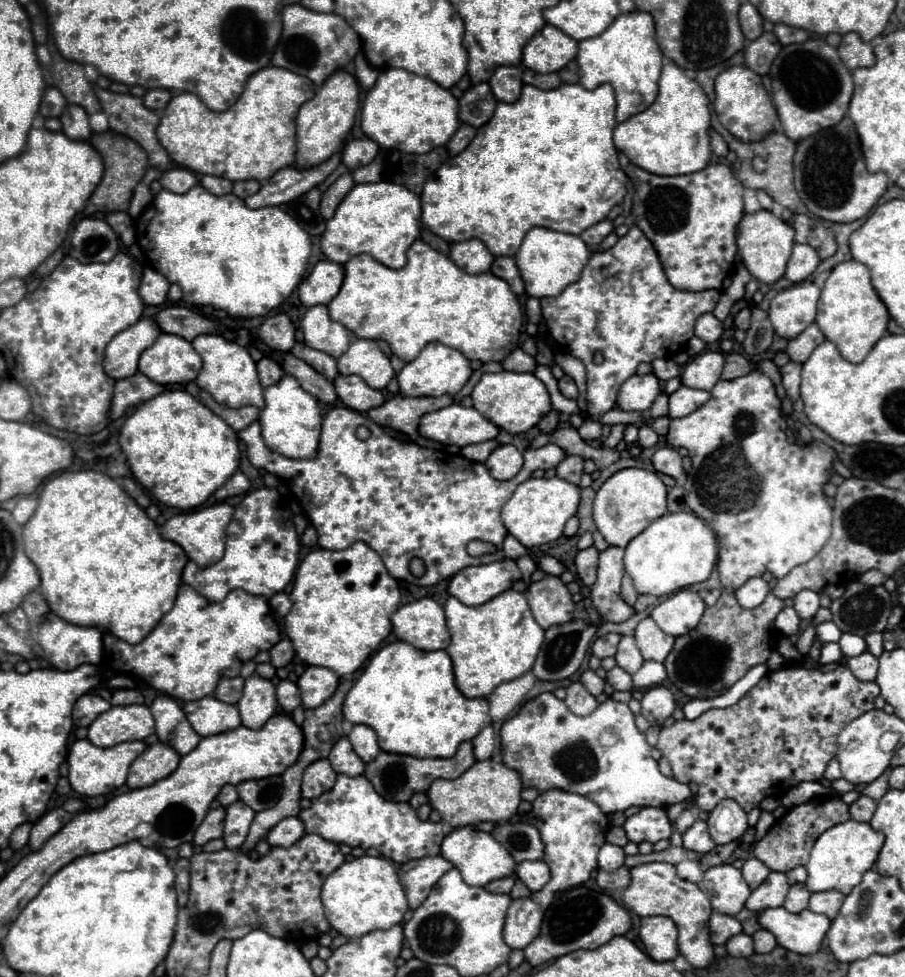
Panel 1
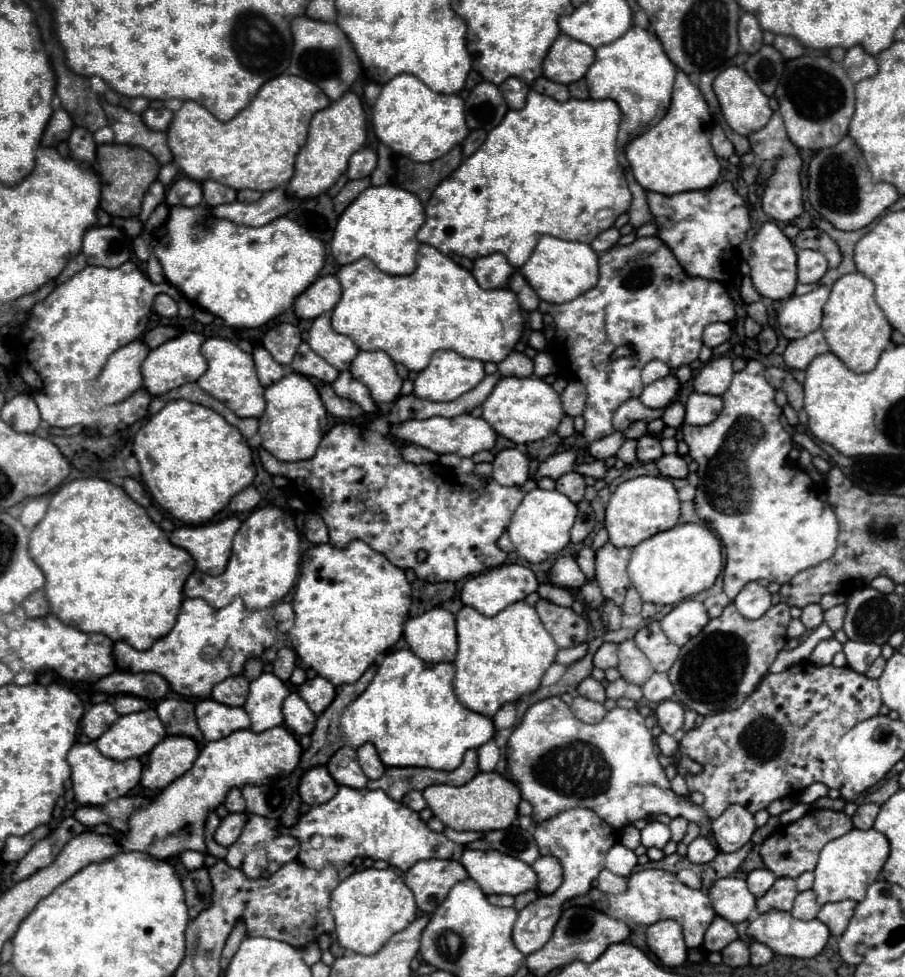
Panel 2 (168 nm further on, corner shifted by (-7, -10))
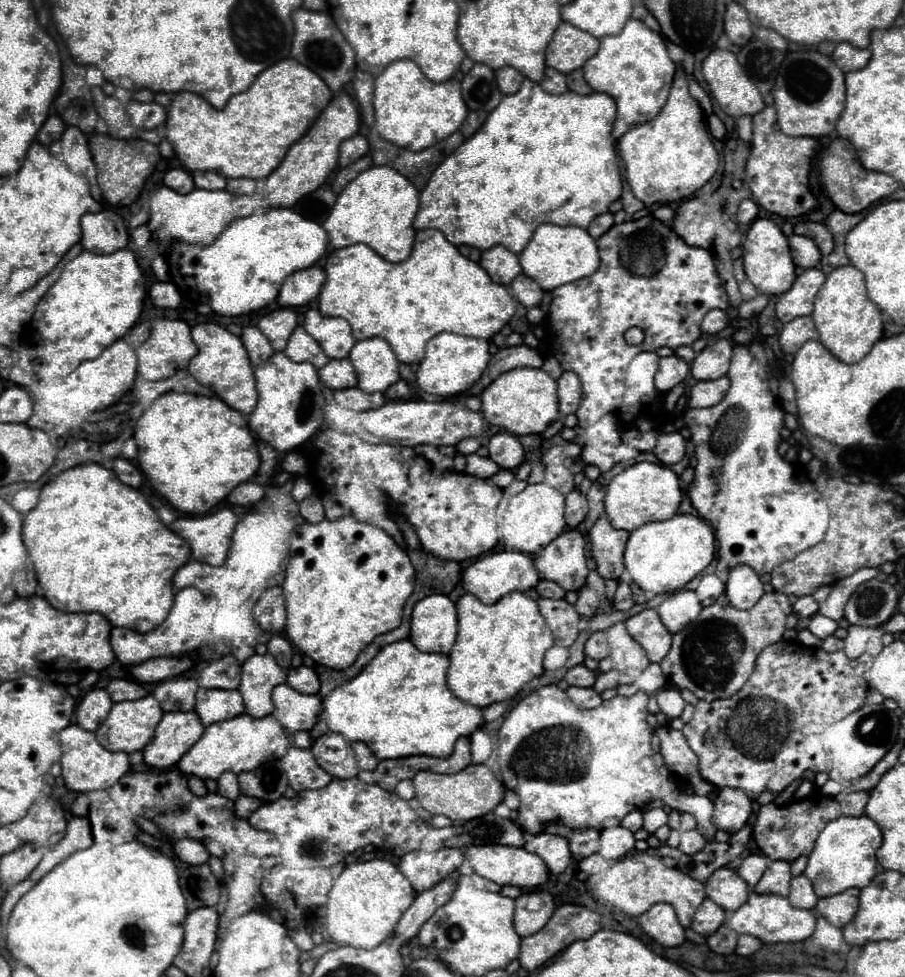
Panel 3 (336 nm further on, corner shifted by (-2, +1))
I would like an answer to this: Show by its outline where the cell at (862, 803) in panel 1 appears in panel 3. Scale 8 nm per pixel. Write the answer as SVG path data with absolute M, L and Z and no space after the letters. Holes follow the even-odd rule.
M859 791L859 793L847 793L847 795L843 797L843 801L841 801L843 815L853 815L853 817L863 815L867 801L869 801L869 793L865 793L865 791Z

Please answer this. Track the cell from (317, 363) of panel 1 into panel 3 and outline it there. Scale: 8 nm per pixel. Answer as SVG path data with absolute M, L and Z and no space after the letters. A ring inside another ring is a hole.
M297 327L291 333L291 339L285 347L285 355L293 361L307 361L317 369L321 369L329 361L329 357L323 353L319 343L315 343L315 339L311 339L311 335L307 335L303 327Z

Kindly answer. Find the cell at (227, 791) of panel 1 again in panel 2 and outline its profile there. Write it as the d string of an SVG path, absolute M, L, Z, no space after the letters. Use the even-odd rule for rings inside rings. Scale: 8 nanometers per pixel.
M232 788L226 796L224 806L228 808L228 812L244 812L246 810L246 802L242 798L242 792L238 788Z

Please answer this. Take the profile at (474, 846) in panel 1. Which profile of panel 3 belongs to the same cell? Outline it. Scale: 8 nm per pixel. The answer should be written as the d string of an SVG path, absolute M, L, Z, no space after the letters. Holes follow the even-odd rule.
M473 845L467 851L467 857L473 865L473 871L481 877L495 881L499 885L515 885L515 887L537 887L547 883L549 871L543 859L535 853L525 851L523 847L507 847L507 845Z

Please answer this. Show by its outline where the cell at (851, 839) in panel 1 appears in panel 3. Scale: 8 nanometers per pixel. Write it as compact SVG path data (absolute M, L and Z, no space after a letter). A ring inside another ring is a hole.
M867 815L861 817L839 817L829 821L827 827L819 833L813 853L809 855L809 863L805 875L811 879L817 897L829 897L843 893L851 887L867 887L877 873L875 853L881 847L881 831L873 819Z

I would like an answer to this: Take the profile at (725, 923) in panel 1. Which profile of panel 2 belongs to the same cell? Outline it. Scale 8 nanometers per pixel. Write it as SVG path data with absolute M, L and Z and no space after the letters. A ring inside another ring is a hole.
M716 916L714 922L710 924L710 928L704 934L704 948L708 952L722 952L724 946L728 946L736 938L738 938L738 932L736 932L734 924Z

